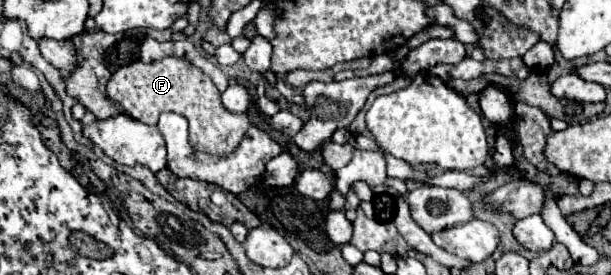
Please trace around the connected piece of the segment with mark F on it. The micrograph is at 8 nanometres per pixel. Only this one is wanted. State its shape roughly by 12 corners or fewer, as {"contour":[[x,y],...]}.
{"contour":[[183,59],[135,61],[113,71],[107,95],[157,125],[189,121],[189,145],[229,155],[251,125]]}

